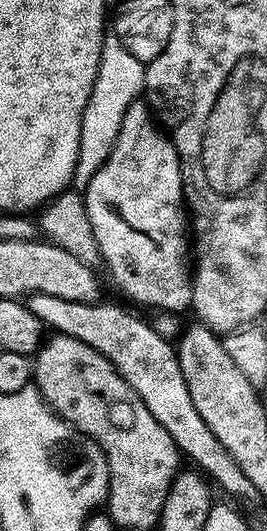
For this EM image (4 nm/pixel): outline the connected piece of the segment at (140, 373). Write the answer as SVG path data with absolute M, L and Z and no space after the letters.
M53 291L28 295L25 303L28 310L37 314L44 329L60 336L77 338L103 355L119 371L119 377L137 393L141 402L145 402L149 414L153 414L153 418L157 418L157 422L161 422L164 430L172 436L180 453L186 459L188 456L196 464L192 464L196 469L202 470L212 481L215 479L225 491L234 490L237 469L233 454L221 446L217 434L213 434L205 418L197 414L197 406L193 406L193 398L189 398L189 386L185 386L185 374L181 374L179 353L171 340L163 340L146 319L142 320L115 304L87 304L83 300L61 298Z

